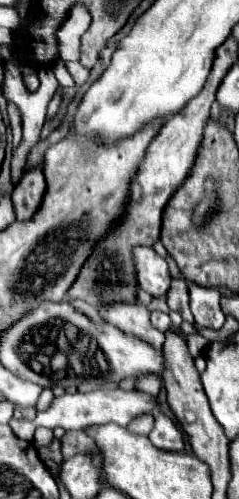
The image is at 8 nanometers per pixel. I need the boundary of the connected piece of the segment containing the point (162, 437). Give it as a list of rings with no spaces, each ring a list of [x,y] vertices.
[[[160,410],[154,412],[154,428],[148,434],[148,438],[160,450],[168,450],[168,452],[184,450],[184,436],[182,436],[180,428]]]

